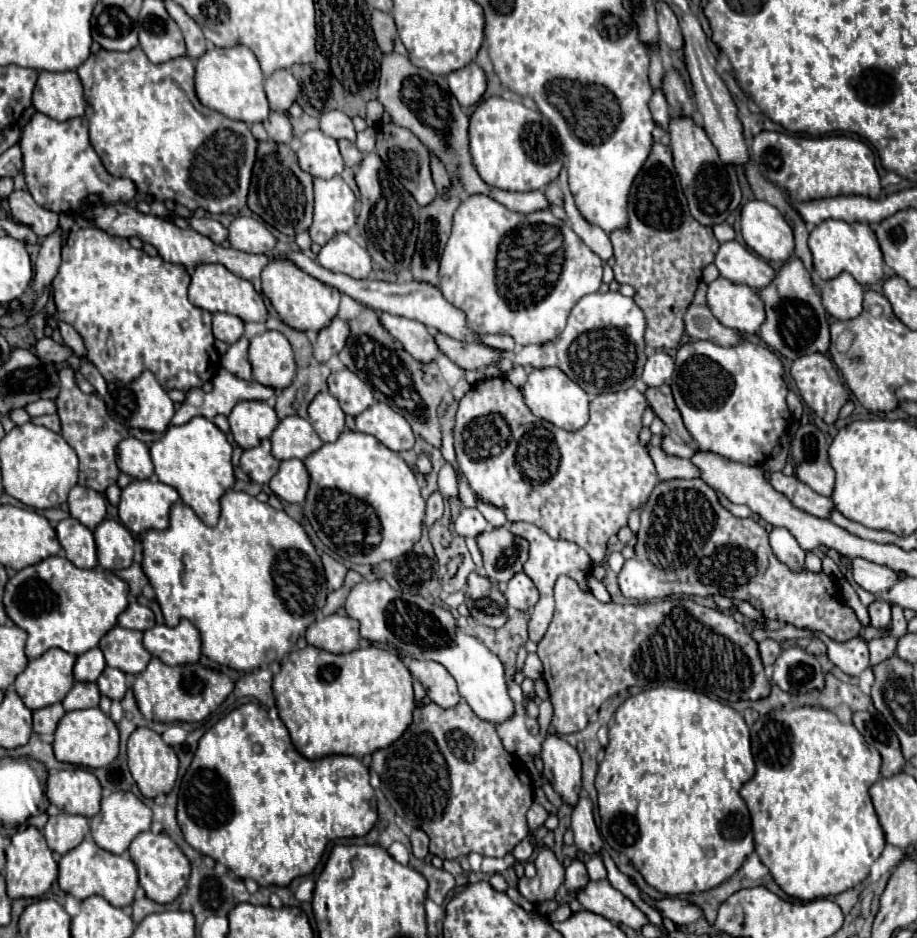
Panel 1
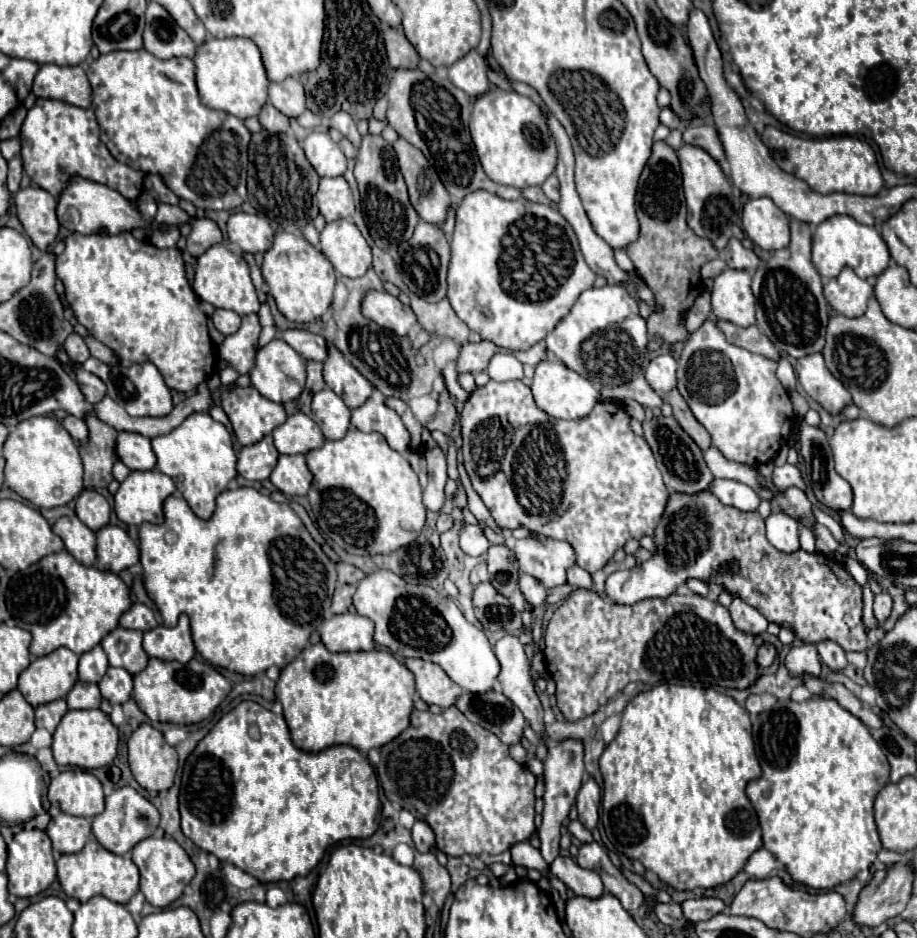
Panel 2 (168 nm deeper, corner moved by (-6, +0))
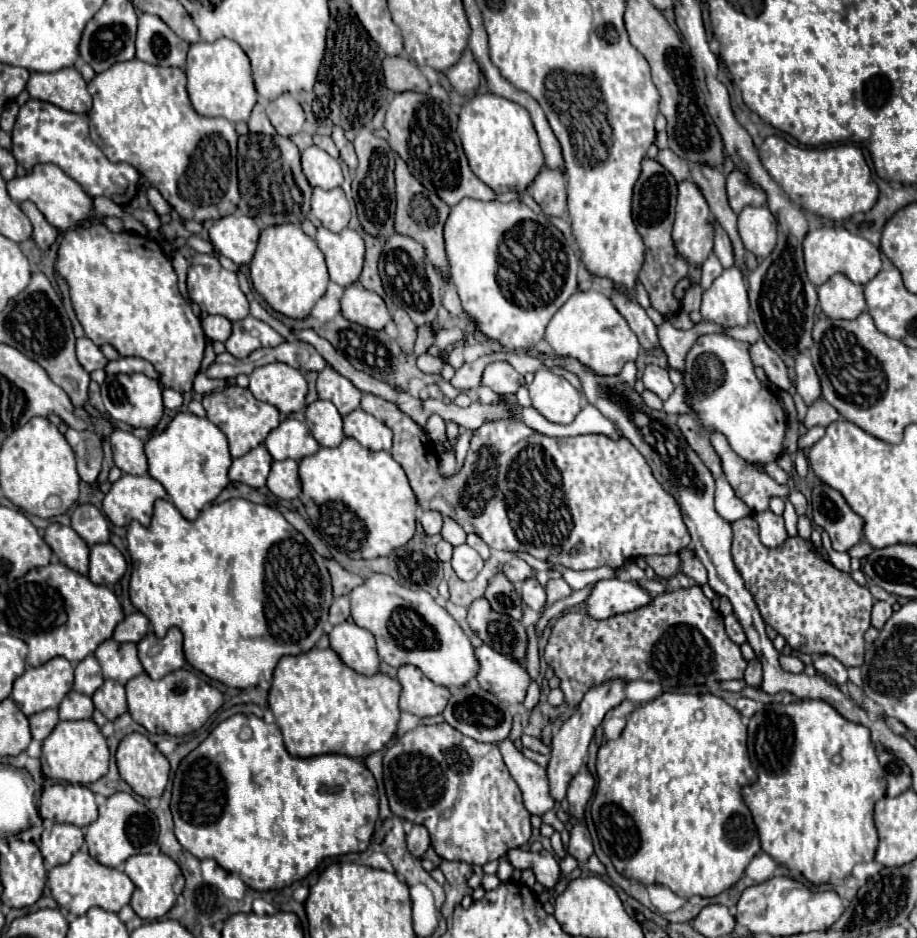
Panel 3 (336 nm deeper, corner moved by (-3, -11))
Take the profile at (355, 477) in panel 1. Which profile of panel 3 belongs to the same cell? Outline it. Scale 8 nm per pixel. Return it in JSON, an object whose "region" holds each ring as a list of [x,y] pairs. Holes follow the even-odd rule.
{"region":[[[345,438],[337,448],[321,448],[315,456],[299,462],[299,478],[303,484],[301,502],[311,518],[311,524],[321,534],[323,542],[349,558],[379,558],[389,556],[395,548],[405,546],[415,534],[417,498],[407,482],[403,468],[393,460],[389,452],[373,452],[361,446],[355,438]]]}

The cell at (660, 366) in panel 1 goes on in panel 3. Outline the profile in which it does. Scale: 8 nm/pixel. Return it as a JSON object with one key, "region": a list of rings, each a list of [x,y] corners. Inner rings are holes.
{"region":[[[649,364],[643,372],[643,384],[647,390],[655,392],[663,402],[673,394],[675,386],[673,382],[669,380],[669,372],[661,366],[655,366],[655,364]]]}

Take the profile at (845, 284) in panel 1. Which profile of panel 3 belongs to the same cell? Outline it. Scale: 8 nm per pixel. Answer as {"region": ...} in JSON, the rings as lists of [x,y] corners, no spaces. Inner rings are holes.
{"region":[[[835,274],[819,286],[819,304],[829,318],[855,320],[867,310],[863,286],[849,282],[843,274]]]}

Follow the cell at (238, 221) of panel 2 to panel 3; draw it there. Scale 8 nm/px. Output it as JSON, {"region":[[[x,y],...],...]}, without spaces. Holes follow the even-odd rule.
{"region":[[[225,216],[213,224],[209,230],[211,244],[227,258],[231,258],[237,266],[249,264],[257,250],[259,228],[255,220],[247,216]]]}

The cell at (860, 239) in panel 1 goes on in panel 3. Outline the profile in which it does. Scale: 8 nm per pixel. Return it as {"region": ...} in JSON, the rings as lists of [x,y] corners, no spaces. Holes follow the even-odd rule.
{"region":[[[821,226],[817,230],[811,230],[805,236],[803,252],[805,252],[807,276],[815,286],[825,284],[833,274],[845,274],[855,284],[867,284],[881,270],[879,248],[873,246],[869,240],[865,240],[861,234],[855,234],[855,232],[845,230],[845,228]]]}

